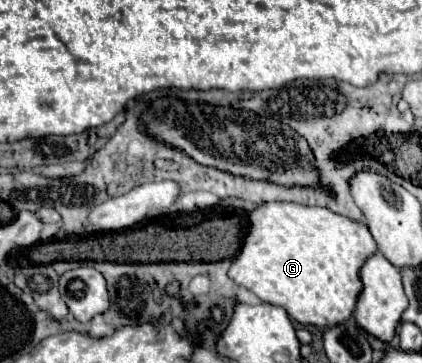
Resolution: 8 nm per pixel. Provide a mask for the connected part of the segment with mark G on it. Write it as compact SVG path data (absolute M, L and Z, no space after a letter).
M261 203L259 207L245 211L245 215L249 221L247 235L239 255L229 267L229 277L237 285L249 289L265 303L285 307L289 319L301 325L331 327L353 315L357 295L361 293L361 263L377 253L377 245L365 225L323 207L305 207L297 203Z

